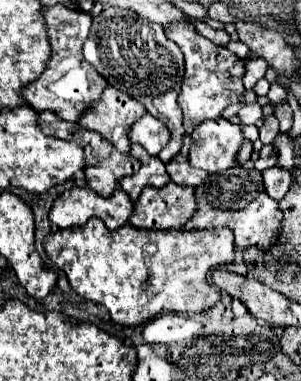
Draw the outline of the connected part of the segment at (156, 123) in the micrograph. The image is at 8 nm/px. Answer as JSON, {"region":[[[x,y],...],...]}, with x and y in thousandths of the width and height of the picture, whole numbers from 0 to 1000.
{"region":[[[475,302],[455,323],[435,328],[429,370],[475,381],[495,407],[528,407],[528,396],[561,370],[561,339],[542,318],[515,312],[508,302]]]}

